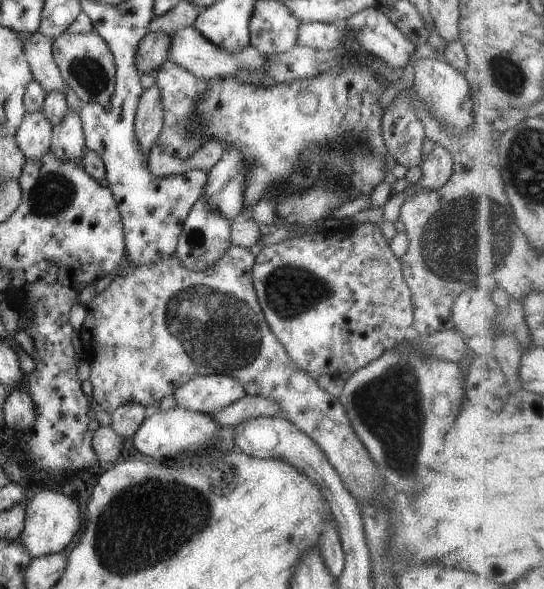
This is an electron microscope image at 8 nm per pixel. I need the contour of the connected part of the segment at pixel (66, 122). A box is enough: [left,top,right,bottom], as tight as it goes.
[49,111,85,160]

